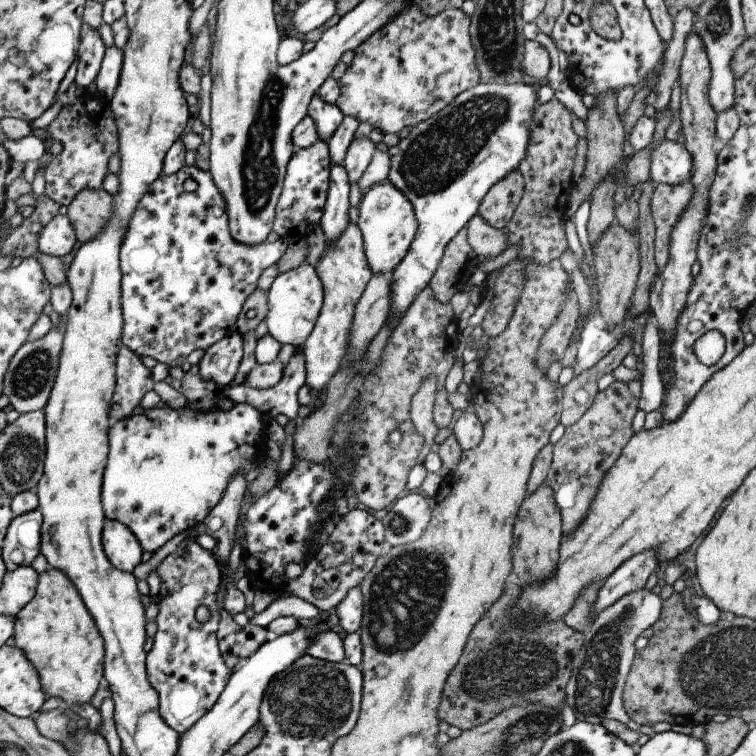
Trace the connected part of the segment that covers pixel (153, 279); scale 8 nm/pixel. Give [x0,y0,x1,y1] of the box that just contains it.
[119,164,286,367]

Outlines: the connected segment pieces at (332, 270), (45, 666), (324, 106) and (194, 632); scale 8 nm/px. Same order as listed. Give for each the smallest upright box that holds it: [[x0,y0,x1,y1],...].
[[300,222,372,402],[10,567,103,704],[307,94,343,141],[144,537,231,735]]

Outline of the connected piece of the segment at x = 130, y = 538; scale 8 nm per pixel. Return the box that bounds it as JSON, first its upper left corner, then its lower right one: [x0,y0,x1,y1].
[101,519,143,572]

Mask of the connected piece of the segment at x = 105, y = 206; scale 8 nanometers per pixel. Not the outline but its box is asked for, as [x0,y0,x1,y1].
[66,189,112,244]

